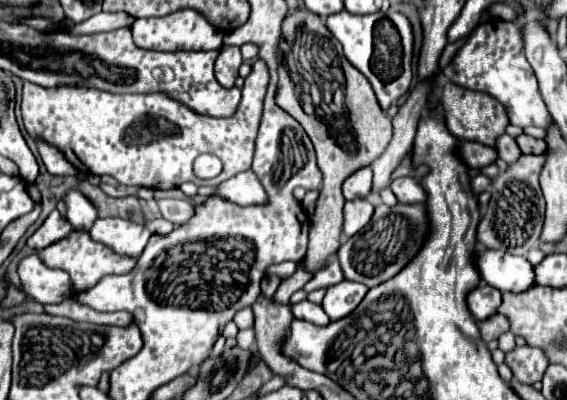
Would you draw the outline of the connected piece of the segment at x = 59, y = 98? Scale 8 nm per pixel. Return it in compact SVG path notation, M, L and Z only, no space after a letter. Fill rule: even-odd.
M256 61L252 65L252 73L246 77L242 87L242 101L238 111L228 119L212 119L208 115L192 113L192 109L180 105L180 101L170 99L164 93L150 95L116 95L108 91L98 91L90 87L42 87L26 81L22 89L21 114L24 127L32 137L42 137L56 149L60 149L66 159L82 173L88 175L110 175L120 185L138 185L150 189L174 189L184 181L192 181L196 185L220 185L228 177L234 177L240 171L248 171L254 155L254 139L258 131L258 123L262 117L262 101L268 89L270 73L266 61ZM210 153L216 155L224 169L214 179L198 179L194 177L192 163L198 155Z

